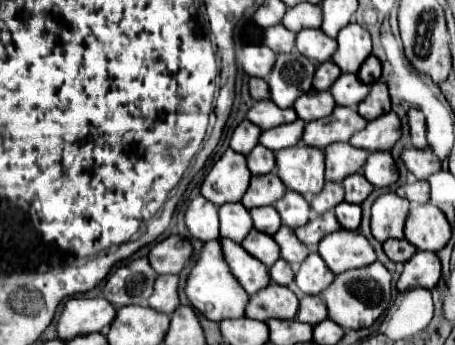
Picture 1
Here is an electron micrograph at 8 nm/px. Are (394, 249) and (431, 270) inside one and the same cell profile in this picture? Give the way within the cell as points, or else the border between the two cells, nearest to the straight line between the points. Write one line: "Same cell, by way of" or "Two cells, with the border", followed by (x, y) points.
Two cells, with the border (400, 266), (402, 266), (405, 262), (408, 262), (418, 251)

